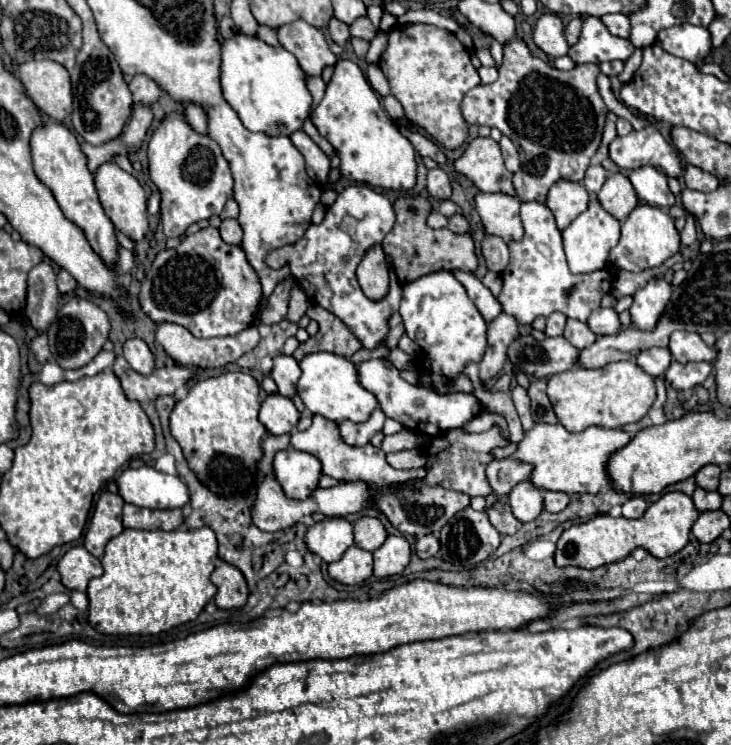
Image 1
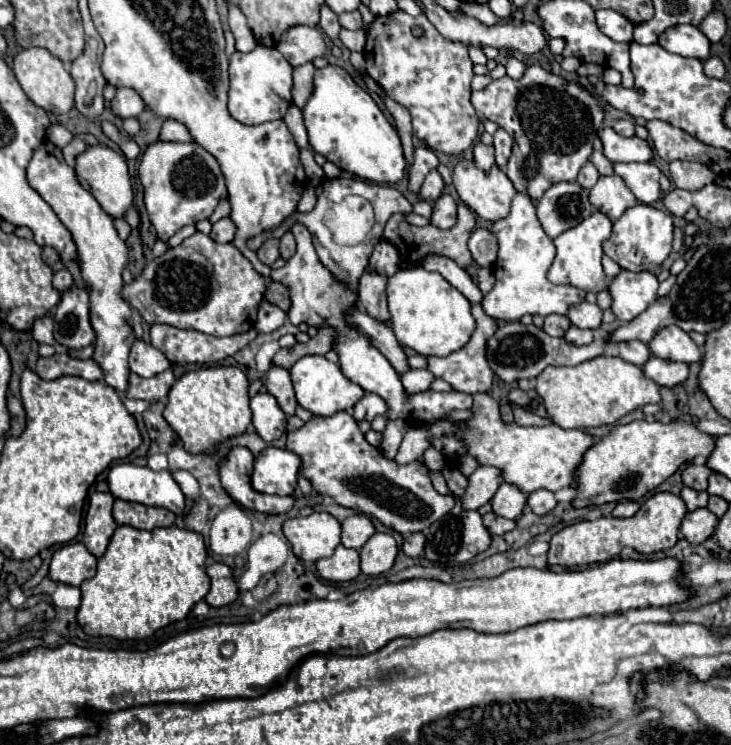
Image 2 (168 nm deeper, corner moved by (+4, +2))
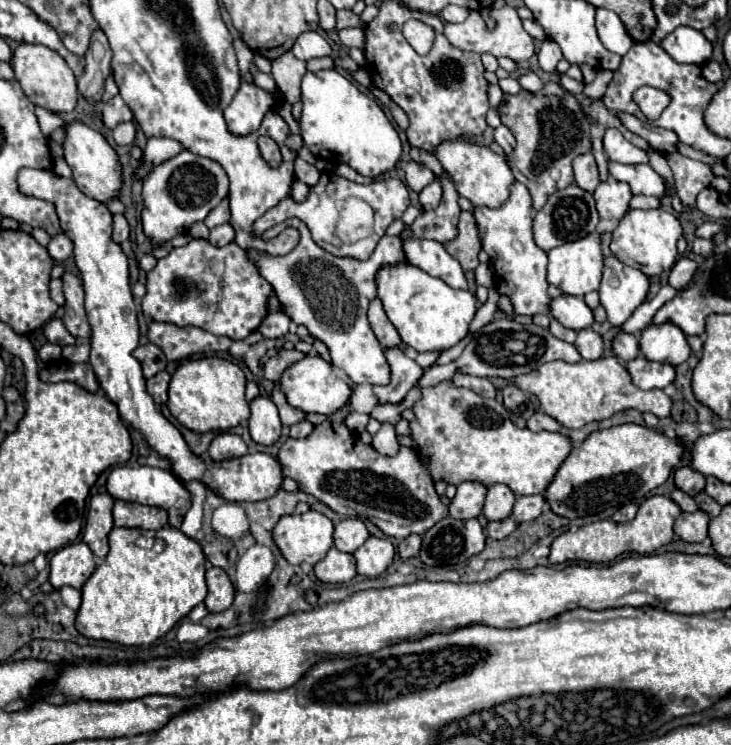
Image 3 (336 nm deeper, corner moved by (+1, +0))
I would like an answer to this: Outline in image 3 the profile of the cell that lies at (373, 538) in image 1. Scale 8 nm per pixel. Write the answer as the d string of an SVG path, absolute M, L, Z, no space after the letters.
M357 517L339 521L335 525L335 547L345 553L355 553L369 539L365 523Z

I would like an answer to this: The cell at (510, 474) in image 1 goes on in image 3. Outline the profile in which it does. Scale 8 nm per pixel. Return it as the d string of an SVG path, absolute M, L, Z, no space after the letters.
M463 481L457 485L457 495L451 499L449 517L453 519L471 519L483 511L483 501L487 487L477 481Z

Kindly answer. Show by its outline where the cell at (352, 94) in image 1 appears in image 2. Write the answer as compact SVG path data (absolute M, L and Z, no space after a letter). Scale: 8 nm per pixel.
M336 65L316 69L314 91L304 107L308 143L336 167L374 183L398 183L406 175L406 161L396 129L386 121L374 99Z

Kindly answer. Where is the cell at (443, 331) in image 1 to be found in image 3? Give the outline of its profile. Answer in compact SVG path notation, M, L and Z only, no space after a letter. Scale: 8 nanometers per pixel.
M409 263L383 267L377 273L377 295L405 347L411 347L417 353L445 351L457 345L469 333L469 325L477 311L477 299L473 293L453 289L445 281L431 277Z

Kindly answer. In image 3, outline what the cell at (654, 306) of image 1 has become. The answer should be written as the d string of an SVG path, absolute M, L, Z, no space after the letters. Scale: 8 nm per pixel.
M605 257L599 295L601 305L607 311L607 321L613 327L623 325L633 315L633 311L647 299L649 287L649 277L643 275L639 269L627 267L615 257Z

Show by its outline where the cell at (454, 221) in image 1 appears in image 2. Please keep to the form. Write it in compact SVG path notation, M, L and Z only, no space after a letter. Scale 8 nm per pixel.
M448 193L436 199L430 223L440 229L450 229L456 223L456 201Z

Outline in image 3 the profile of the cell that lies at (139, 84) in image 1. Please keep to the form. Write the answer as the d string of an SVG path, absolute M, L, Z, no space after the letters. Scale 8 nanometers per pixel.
M115 95L111 101L105 103L103 107L103 123L109 127L109 129L115 129L119 123L123 121L133 121L133 113L131 109L127 107L127 103Z

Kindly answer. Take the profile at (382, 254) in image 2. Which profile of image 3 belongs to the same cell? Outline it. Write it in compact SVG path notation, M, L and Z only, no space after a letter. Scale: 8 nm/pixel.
M287 219L273 229L295 227L301 233L299 245L283 257L259 255L257 251L247 251L251 261L257 265L259 273L273 285L285 313L297 325L305 325L315 339L321 339L329 353L331 363L343 369L353 383L387 385L391 381L391 367L385 359L385 351L373 335L367 321L367 305L377 295L377 271L385 265L405 263L403 243L399 237L381 237L373 255L367 261L341 259L323 251L313 239L307 225L299 219Z

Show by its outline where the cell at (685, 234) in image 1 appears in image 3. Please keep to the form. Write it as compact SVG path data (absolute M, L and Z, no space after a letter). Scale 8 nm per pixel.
M695 238L693 241L693 253L695 255L709 255L713 251L713 241L711 239Z

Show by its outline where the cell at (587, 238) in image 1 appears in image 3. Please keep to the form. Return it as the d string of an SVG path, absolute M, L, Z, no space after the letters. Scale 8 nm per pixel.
M589 233L583 239L563 243L561 247L551 249L547 265L547 281L569 295L587 295L589 291L599 289L601 273L603 273L603 251L601 251L601 235Z

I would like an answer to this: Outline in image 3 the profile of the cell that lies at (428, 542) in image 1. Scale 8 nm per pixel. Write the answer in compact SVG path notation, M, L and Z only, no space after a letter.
M409 535L399 543L399 555L401 559L411 559L417 557L421 549L421 537L419 535Z

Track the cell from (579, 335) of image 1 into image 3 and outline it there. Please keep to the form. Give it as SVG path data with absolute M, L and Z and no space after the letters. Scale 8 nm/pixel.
M581 329L577 333L577 341L575 341L575 349L581 353L583 359L593 361L599 359L603 355L603 339L599 333L595 333L593 329Z

